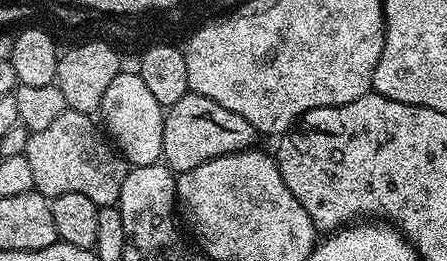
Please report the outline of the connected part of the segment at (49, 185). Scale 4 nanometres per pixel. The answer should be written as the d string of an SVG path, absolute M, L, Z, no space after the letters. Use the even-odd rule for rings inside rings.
M68 109L52 125L29 132L25 155L32 168L34 190L49 200L60 193L84 193L98 208L117 204L128 164L94 121L89 115Z

